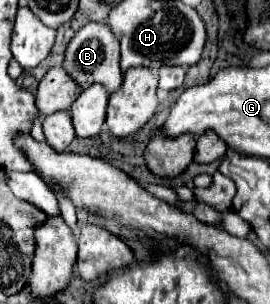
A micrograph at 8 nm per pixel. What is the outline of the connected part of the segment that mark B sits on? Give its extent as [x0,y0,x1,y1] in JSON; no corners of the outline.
[63,22,123,92]

